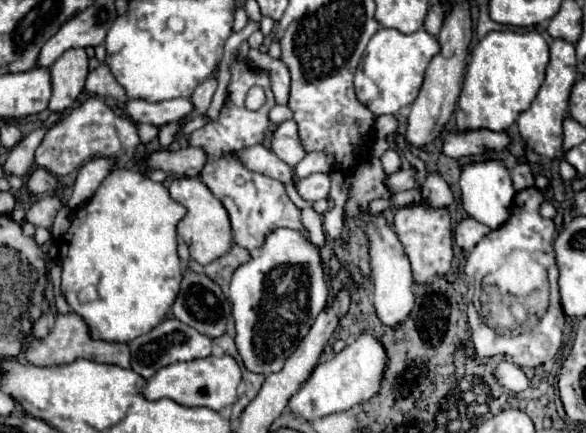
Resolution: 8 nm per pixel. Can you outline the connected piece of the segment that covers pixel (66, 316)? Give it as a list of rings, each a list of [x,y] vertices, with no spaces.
[[[58,313],[54,329],[44,339],[32,339],[24,353],[26,361],[32,365],[60,365],[60,363],[72,363],[76,359],[92,359],[96,363],[108,363],[122,369],[128,369],[128,345],[124,343],[106,343],[106,341],[94,341],[88,333],[88,327],[84,319],[76,313]]]

